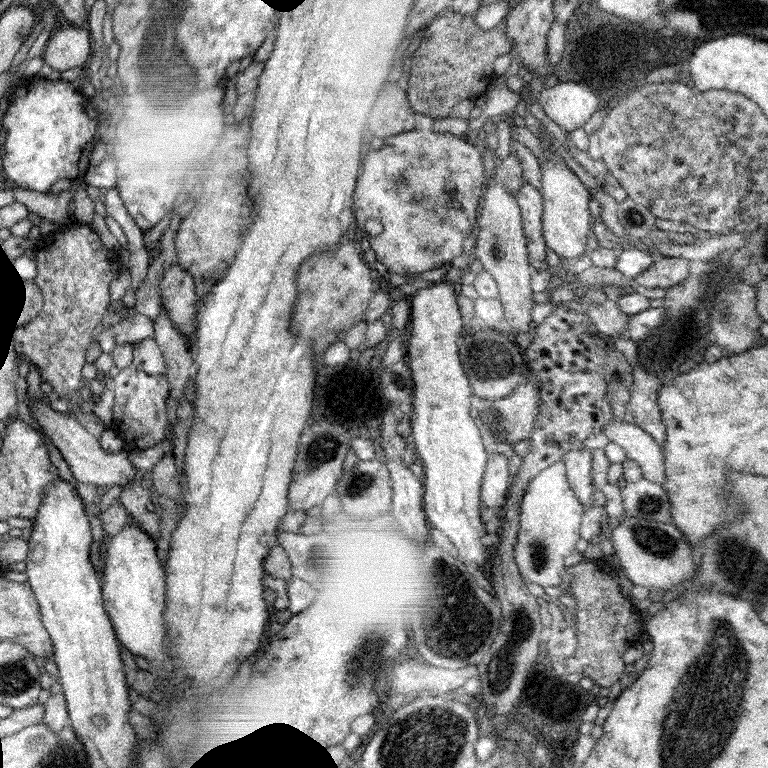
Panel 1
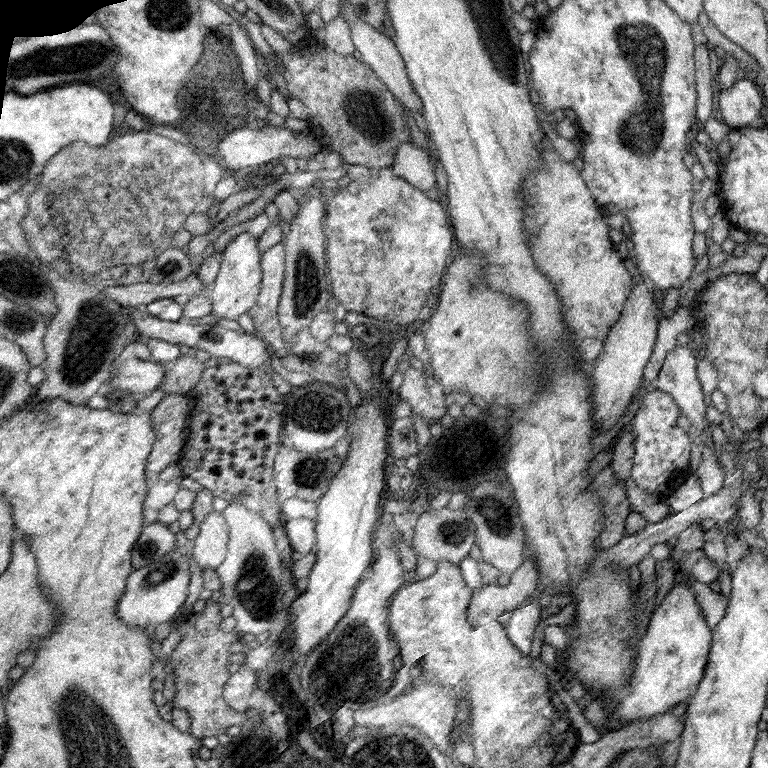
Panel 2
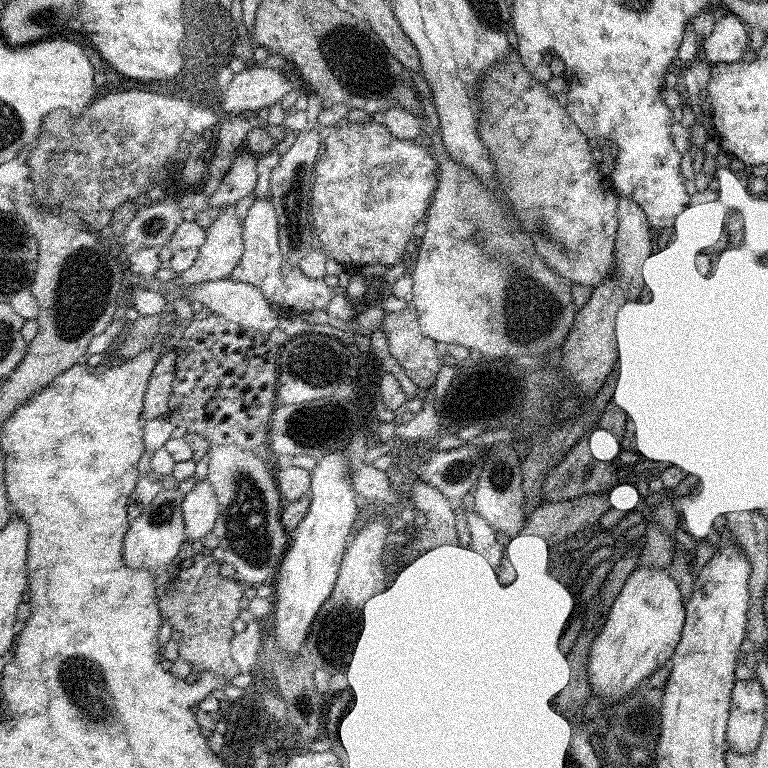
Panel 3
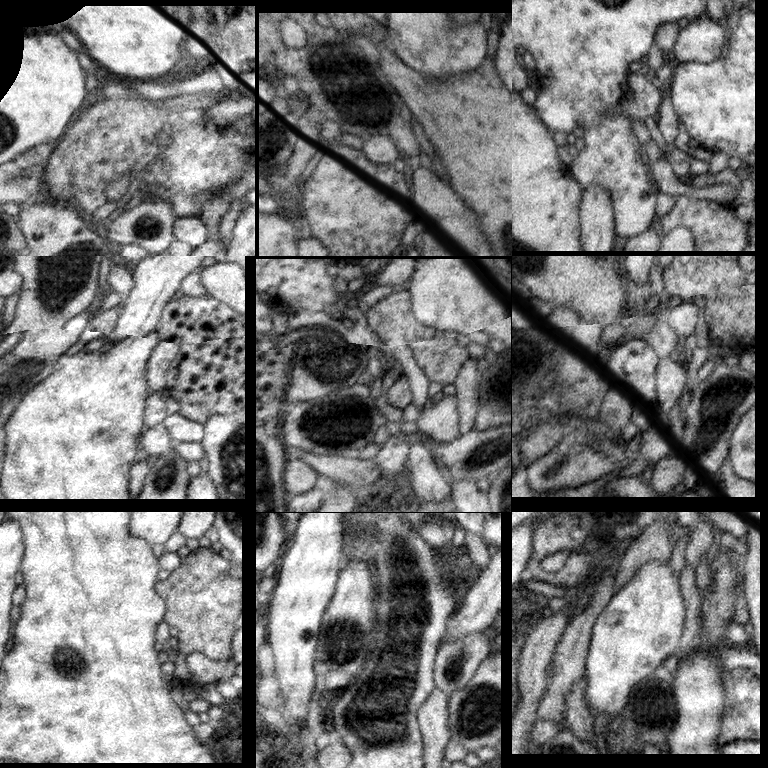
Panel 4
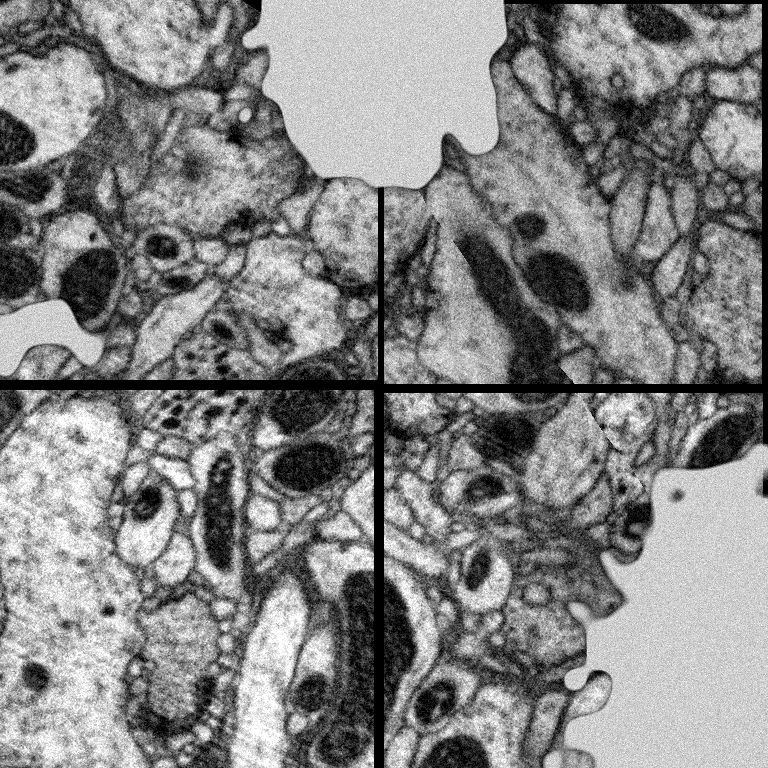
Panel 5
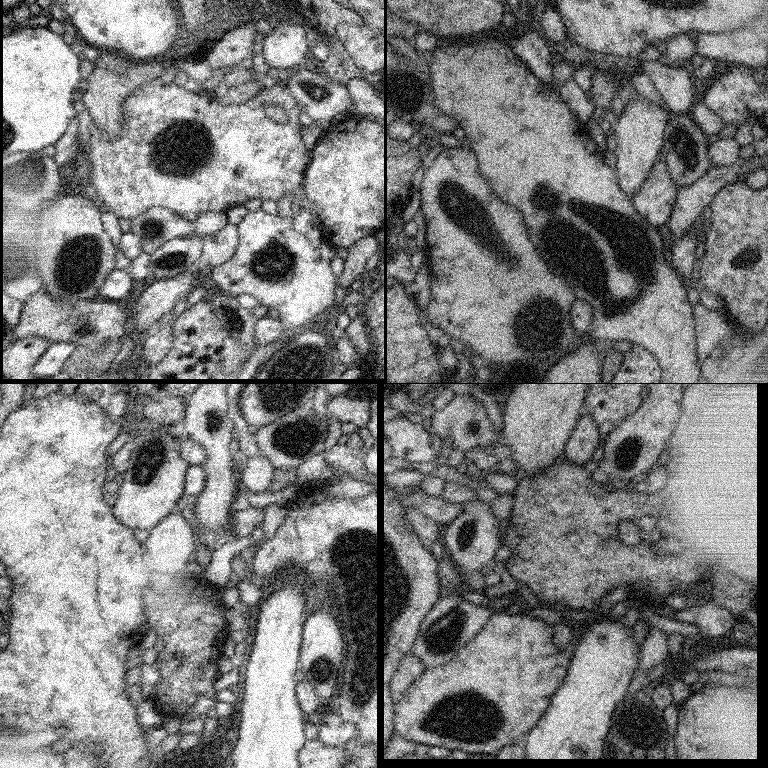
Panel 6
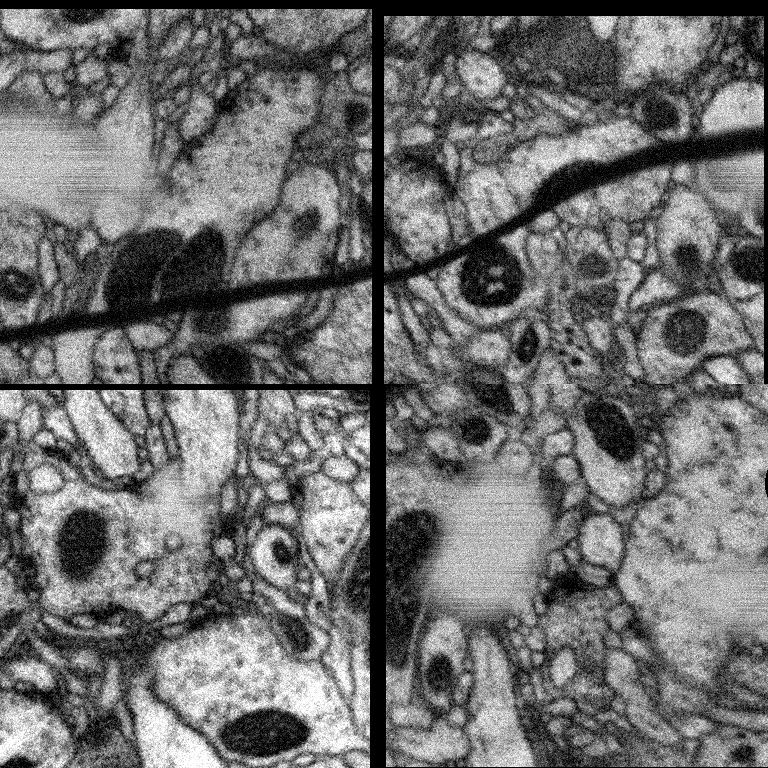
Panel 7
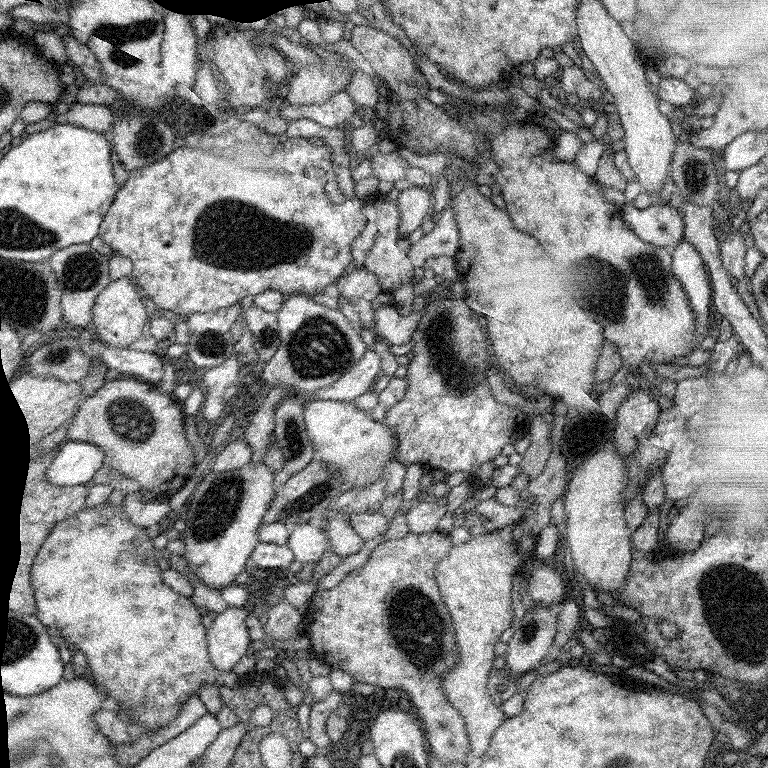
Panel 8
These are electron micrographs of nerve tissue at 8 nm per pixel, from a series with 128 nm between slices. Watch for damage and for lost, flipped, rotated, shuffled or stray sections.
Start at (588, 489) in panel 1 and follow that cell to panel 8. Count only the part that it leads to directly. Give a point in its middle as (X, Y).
(229, 640)

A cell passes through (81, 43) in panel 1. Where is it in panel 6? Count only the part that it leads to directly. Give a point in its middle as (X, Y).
(743, 48)

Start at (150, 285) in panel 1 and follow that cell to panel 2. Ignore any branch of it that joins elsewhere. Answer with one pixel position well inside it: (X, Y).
(683, 319)

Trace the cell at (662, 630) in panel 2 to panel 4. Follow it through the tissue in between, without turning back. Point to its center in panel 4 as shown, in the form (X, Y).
(643, 625)

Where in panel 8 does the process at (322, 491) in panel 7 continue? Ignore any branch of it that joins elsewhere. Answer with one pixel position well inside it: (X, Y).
(477, 577)

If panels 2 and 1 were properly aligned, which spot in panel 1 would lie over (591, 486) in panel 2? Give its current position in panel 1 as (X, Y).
(214, 435)

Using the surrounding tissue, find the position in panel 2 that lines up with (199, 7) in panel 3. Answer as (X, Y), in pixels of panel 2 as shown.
(217, 54)

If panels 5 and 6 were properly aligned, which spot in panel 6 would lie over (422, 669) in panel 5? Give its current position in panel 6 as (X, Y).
(426, 616)

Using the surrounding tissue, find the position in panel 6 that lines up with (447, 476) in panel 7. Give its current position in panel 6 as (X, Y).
(312, 488)

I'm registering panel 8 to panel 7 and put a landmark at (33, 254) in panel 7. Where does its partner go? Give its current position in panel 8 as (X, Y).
(757, 263)

